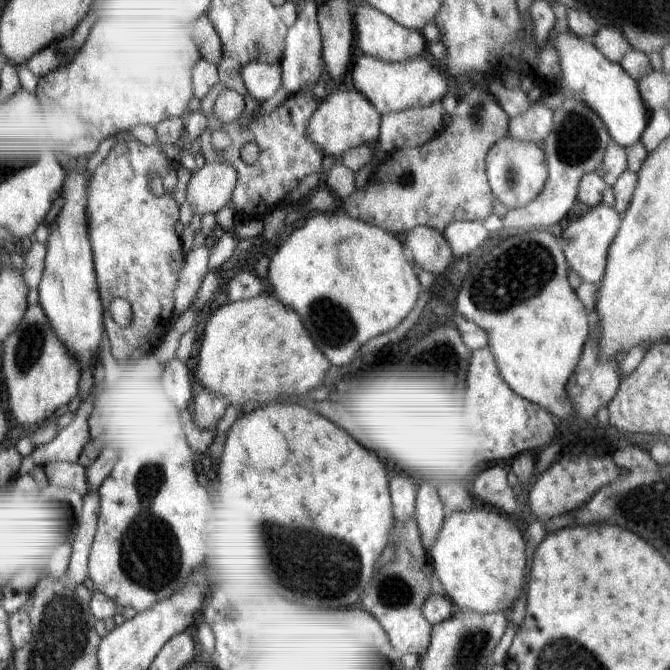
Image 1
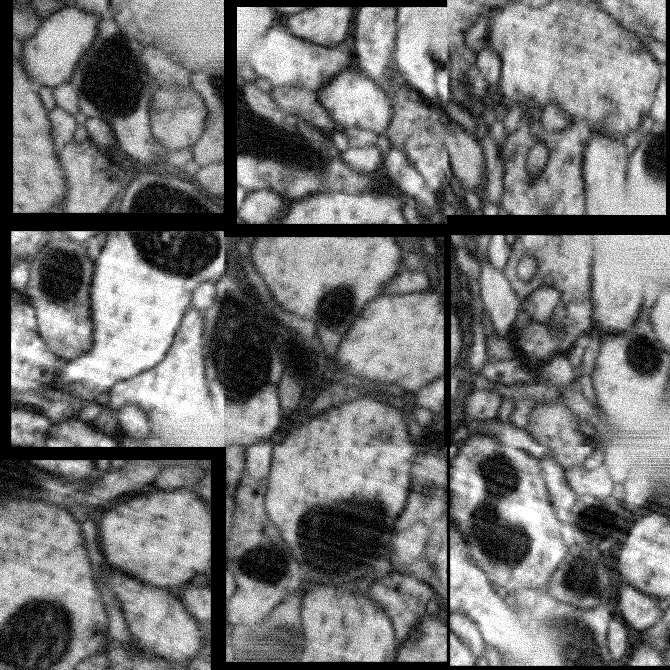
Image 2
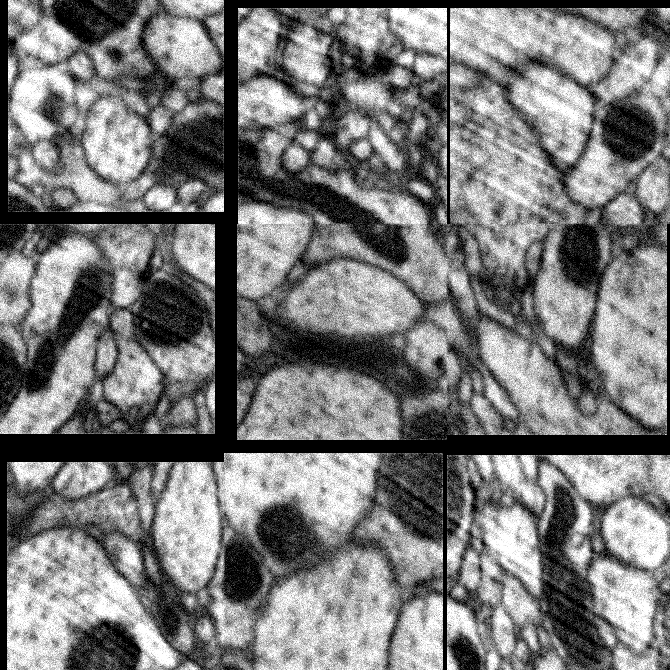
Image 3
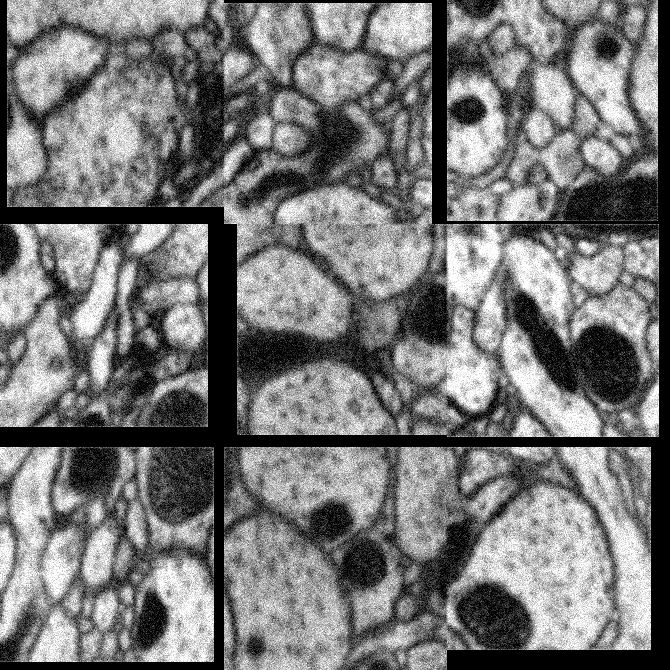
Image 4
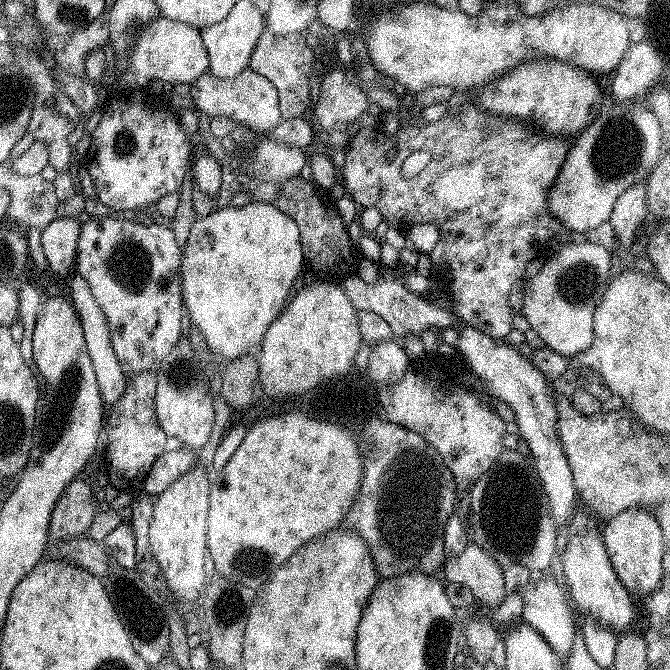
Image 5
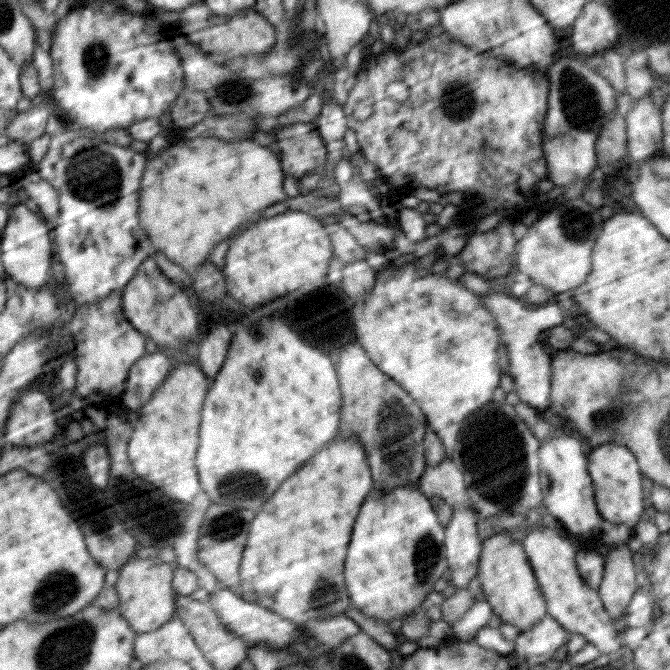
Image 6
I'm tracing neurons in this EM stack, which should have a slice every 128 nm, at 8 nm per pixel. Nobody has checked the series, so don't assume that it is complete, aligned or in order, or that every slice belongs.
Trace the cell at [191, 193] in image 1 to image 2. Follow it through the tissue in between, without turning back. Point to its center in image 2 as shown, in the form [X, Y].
[461, 151]

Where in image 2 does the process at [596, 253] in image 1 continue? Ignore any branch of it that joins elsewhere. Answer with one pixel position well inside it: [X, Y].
[92, 180]

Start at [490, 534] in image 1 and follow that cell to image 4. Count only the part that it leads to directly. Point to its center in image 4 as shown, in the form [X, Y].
[427, 491]

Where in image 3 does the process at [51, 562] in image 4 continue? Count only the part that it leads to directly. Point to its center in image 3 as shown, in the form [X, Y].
[509, 537]

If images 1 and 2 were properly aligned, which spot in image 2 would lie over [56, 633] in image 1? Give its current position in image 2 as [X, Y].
[581, 638]

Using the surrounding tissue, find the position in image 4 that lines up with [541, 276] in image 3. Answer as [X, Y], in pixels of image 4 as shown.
[37, 281]

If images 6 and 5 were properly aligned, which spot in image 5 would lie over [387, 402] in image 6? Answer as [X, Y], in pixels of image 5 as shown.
[409, 465]

